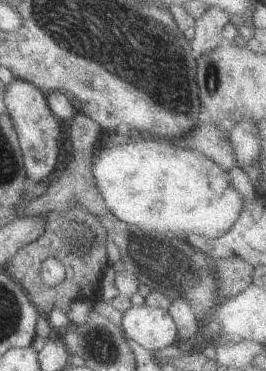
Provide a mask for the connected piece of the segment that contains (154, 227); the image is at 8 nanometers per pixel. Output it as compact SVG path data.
M111 134L105 135L99 148L94 151L91 171L92 184L96 185L109 212L145 233L156 232L179 237L188 233L217 239L231 231L242 211L243 197L234 188L230 171L222 169L198 151L178 148L153 138L115 142Z

